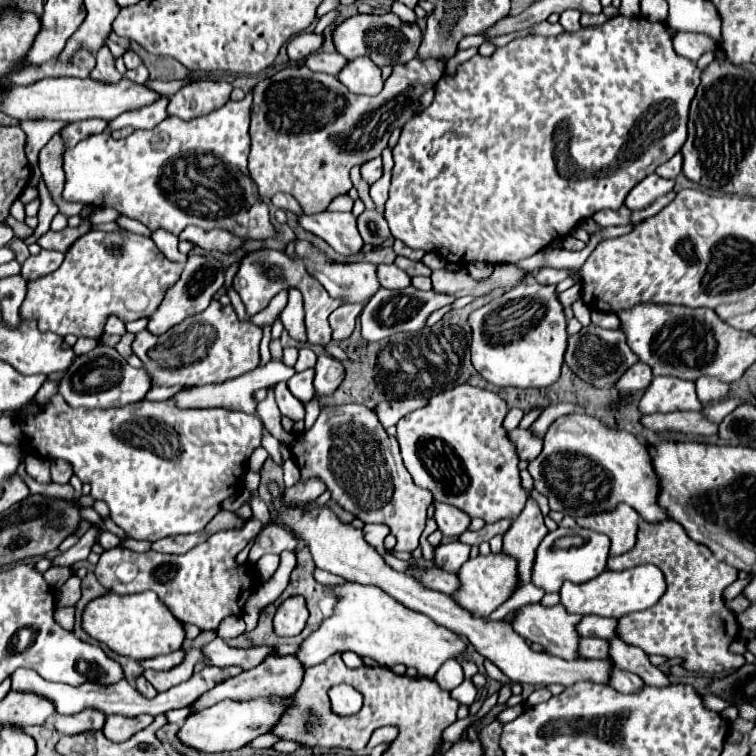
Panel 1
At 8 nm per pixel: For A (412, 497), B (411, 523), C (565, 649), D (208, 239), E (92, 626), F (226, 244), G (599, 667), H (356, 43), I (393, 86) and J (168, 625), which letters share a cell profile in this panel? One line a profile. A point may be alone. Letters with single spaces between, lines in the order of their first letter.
A B
C
D F
E J
G
H
I

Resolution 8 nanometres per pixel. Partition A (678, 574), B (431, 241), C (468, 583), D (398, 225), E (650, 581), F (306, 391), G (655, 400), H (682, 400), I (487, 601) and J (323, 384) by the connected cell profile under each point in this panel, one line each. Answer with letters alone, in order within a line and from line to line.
A
B D
C I
E
F
G H
J

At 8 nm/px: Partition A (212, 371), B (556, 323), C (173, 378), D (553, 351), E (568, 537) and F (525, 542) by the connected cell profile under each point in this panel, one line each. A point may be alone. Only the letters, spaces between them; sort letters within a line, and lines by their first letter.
A C
B D
E
F

